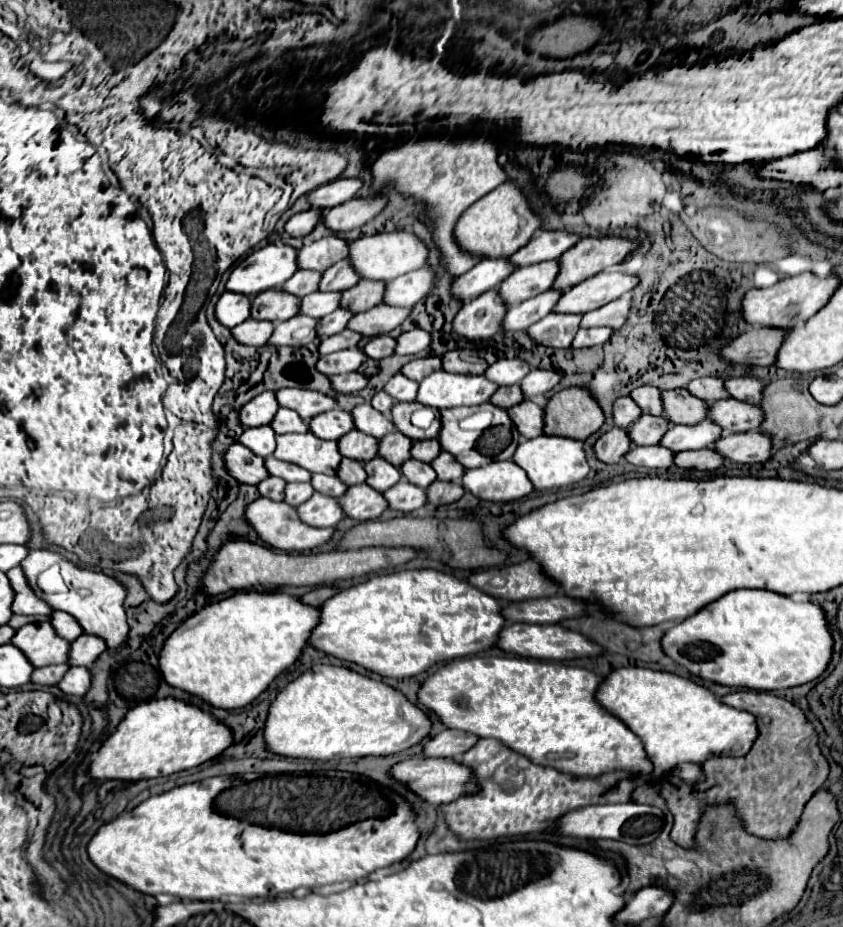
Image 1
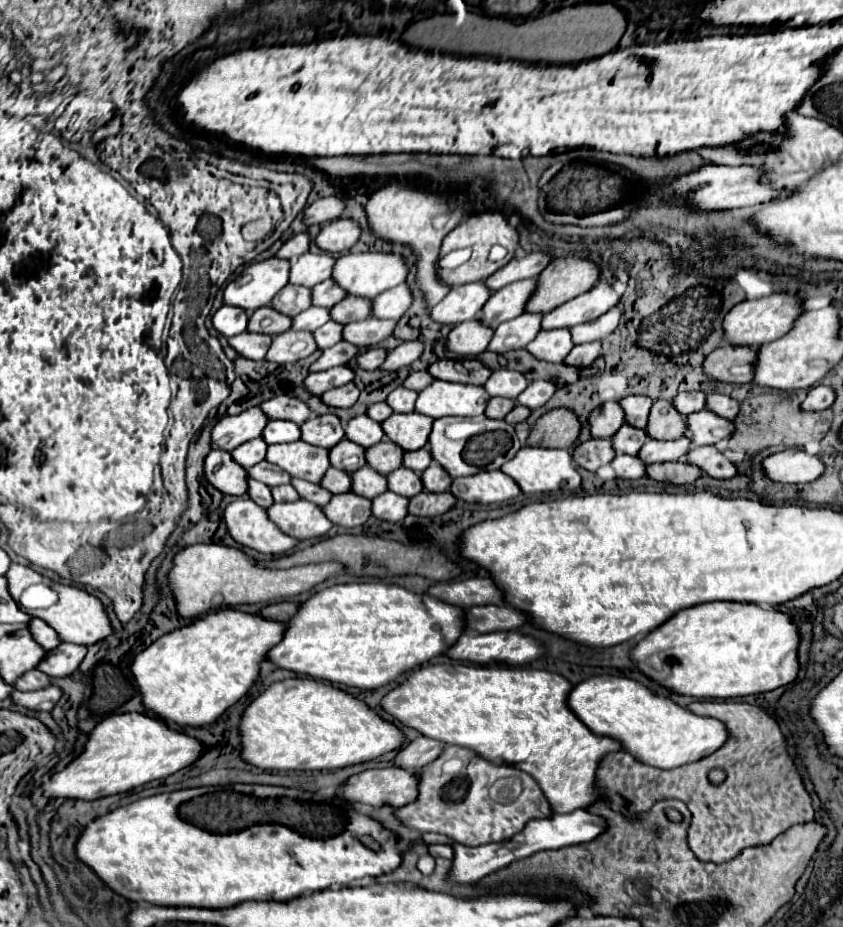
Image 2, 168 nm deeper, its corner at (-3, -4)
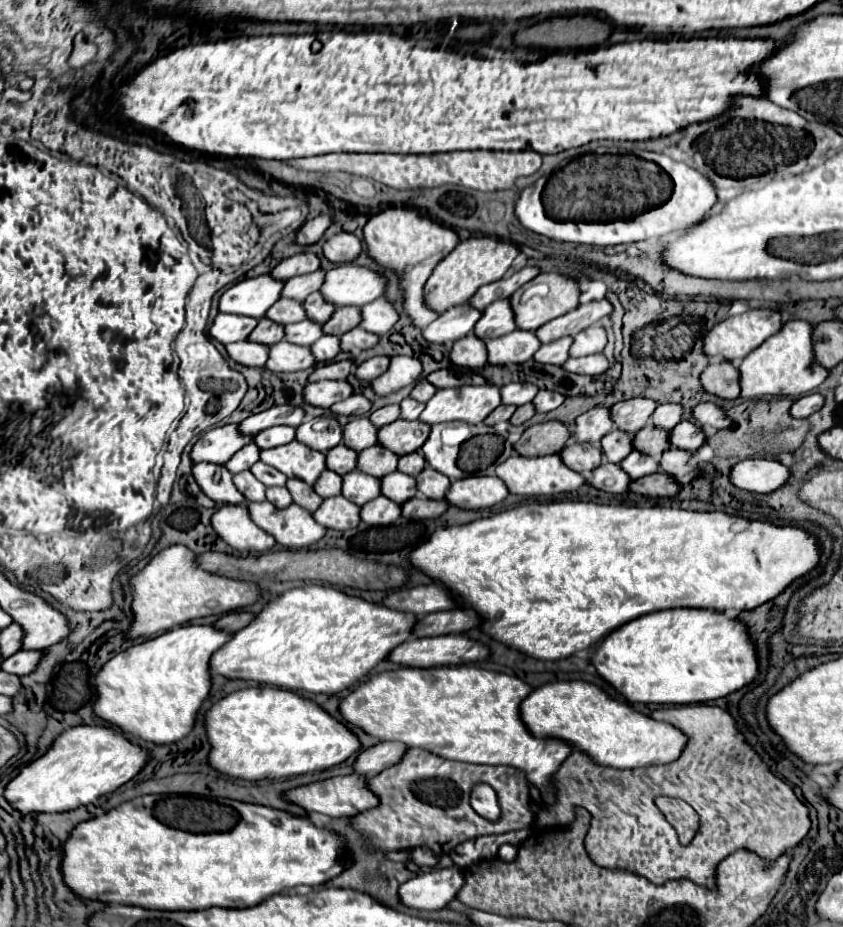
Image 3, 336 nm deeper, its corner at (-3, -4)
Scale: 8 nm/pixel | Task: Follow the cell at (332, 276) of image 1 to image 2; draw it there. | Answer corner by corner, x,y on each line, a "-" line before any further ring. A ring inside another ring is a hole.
330,277
324,283
318,283
316,287
312,287
312,303
320,305
320,307
334,307
338,301
342,301
348,293

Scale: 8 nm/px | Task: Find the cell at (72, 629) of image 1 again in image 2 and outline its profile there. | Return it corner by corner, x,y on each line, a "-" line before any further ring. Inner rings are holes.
32,619
30,631
32,631
32,637
36,639
36,643
40,643
46,651
60,645
60,639
56,639
56,633
42,619

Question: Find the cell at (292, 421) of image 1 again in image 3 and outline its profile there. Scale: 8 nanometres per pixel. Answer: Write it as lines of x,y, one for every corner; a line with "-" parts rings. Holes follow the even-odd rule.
272,427
272,429
264,429
254,437
254,443
260,449
272,449
272,447
280,447
286,445
290,441
294,441
294,431
292,427

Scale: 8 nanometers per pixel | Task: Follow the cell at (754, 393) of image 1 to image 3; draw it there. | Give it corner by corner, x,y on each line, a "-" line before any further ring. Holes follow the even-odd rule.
700,403
694,407
692,417
698,425
706,427
706,429
726,429
730,427
730,419
726,417
724,409
720,409
714,403

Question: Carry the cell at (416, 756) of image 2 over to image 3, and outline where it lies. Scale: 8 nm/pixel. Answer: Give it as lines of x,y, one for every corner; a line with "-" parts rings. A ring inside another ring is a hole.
376,743
362,749
354,761
354,773
358,775
376,775
384,767
392,767
404,755
406,747
402,743

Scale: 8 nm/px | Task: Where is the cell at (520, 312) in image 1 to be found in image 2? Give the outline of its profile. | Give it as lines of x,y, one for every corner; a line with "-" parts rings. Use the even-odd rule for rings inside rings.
524,311
516,319
500,323
494,331
494,337
488,345
488,351
506,353
512,349
526,347
536,337
536,333
540,331
540,321
542,321
542,313

